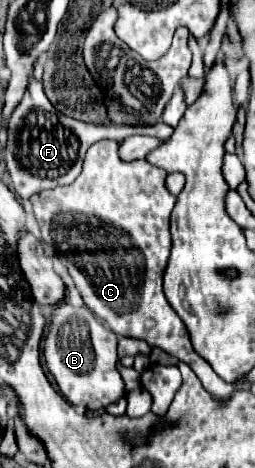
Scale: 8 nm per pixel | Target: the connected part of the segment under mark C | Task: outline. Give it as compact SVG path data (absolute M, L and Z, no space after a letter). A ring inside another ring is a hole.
M103 139L89 147L85 163L83 163L83 171L75 179L73 185L57 187L41 195L35 195L31 199L33 215L43 235L47 237L47 241L55 247L57 255L67 261L69 275L73 277L75 287L79 289L85 305L97 317L101 317L115 335L145 339L149 345L161 347L169 355L187 363L197 373L203 387L209 389L215 397L227 399L233 393L233 385L217 377L217 373L209 367L209 363L193 351L189 333L185 331L183 321L179 321L179 315L173 311L173 307L167 303L163 295L163 271L167 267L169 251L171 251L169 215L177 199L175 195L167 191L165 177L167 173L163 169L151 165L145 159L123 161L119 157L119 141Z

